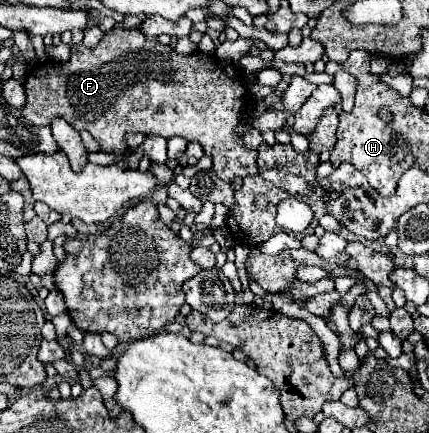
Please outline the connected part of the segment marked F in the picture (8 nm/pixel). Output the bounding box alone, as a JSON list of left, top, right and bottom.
[21,26,259,182]

